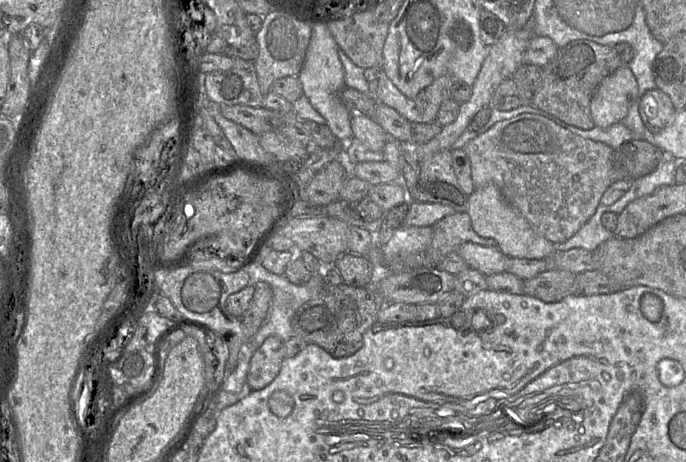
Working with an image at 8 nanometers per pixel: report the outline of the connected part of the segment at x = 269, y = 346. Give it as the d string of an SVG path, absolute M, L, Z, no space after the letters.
M269 336L251 358L246 379L248 388L259 390L269 385L278 375L284 359L284 341Z

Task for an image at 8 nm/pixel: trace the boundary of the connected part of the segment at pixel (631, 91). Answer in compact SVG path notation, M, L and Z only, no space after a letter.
M627 65L605 77L597 86L590 103L595 126L607 128L620 123L627 116L637 95L638 84Z

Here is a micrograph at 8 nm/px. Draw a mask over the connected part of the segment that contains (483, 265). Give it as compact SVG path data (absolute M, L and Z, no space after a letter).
M471 242L461 245L457 253L465 260L469 268L485 276L506 272L509 259L498 247L485 247Z

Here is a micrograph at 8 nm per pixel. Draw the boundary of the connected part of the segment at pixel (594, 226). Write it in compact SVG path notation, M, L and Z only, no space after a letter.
M599 204L592 217L567 241L554 244L555 251L567 251L572 248L583 248L593 251L603 242L614 236L601 223L601 216L610 212L612 205Z

